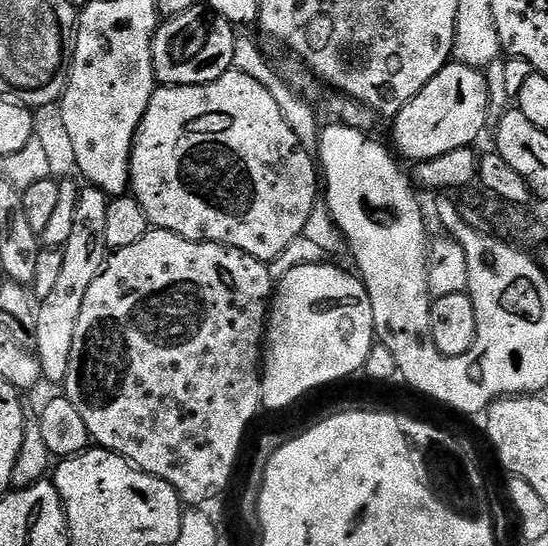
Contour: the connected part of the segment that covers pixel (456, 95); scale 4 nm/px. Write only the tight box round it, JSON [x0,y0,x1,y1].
[391,61,490,161]

